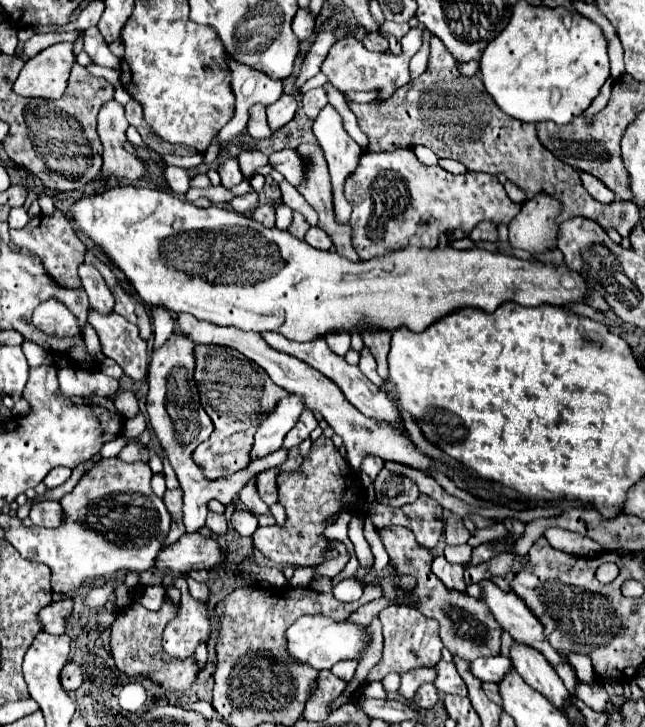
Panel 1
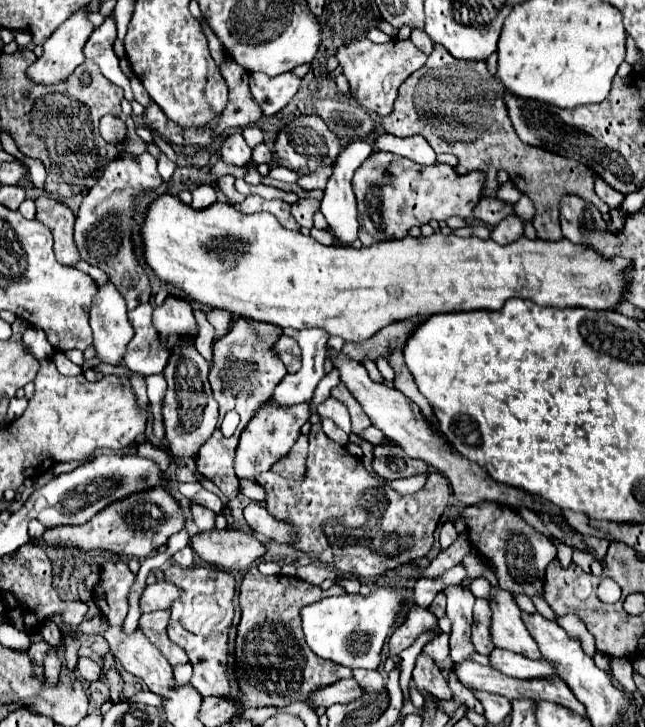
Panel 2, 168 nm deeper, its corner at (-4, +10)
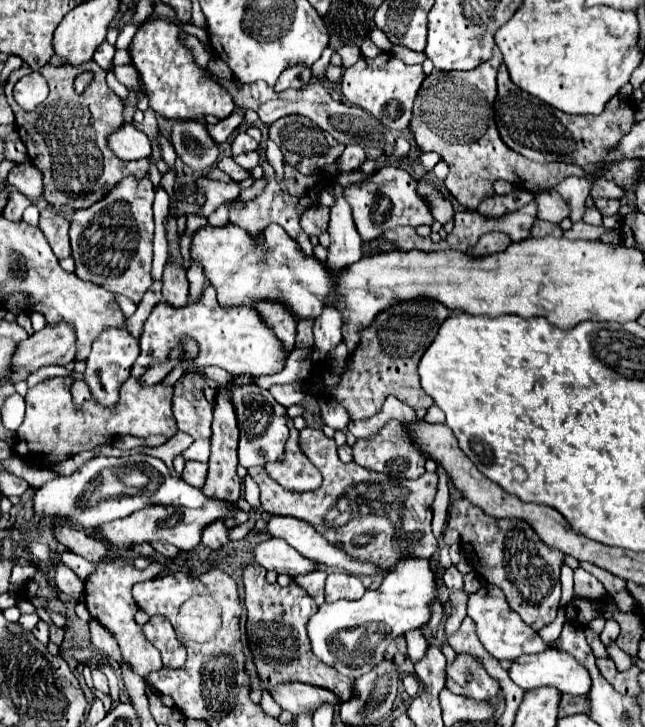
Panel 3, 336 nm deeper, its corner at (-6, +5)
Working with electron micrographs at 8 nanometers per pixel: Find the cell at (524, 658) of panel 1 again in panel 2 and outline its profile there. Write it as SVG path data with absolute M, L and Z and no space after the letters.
M493 587L489 601L493 609L491 637L493 637L495 647L509 649L529 659L541 659L537 641L531 637L531 633L527 631L527 627L523 625L519 617L521 609L515 603L515 599L507 591Z

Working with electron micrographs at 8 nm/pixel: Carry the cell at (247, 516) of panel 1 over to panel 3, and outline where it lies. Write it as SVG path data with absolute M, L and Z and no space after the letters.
M271 516L267 522L267 532L269 532L269 536L287 540L289 546L299 550L307 558L317 560L331 568L345 570L349 574L381 576L381 574L389 572L389 570L377 568L373 562L363 562L363 560L351 558L343 548L327 542L311 524L307 524L303 520L295 520L289 516Z

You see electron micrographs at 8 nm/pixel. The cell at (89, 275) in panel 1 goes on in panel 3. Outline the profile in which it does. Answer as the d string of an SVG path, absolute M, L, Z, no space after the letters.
M127 328L123 330L105 330L91 348L91 354L87 356L85 364L85 372L83 372L83 380L89 386L91 398L95 402L99 402L101 406L113 406L119 400L119 388L123 386L123 382L129 378L131 366L139 356L139 342L135 338L131 338L131 334L127 332Z

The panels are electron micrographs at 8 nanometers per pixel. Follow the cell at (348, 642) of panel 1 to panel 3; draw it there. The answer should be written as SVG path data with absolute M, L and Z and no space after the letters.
M413 554L401 556L393 570L383 578L377 592L365 592L359 600L339 600L335 604L323 604L309 620L307 630L313 652L319 660L335 666L349 678L359 678L385 658L385 650L393 638L407 630L423 628L431 618L431 604L439 600L437 578L427 558Z

